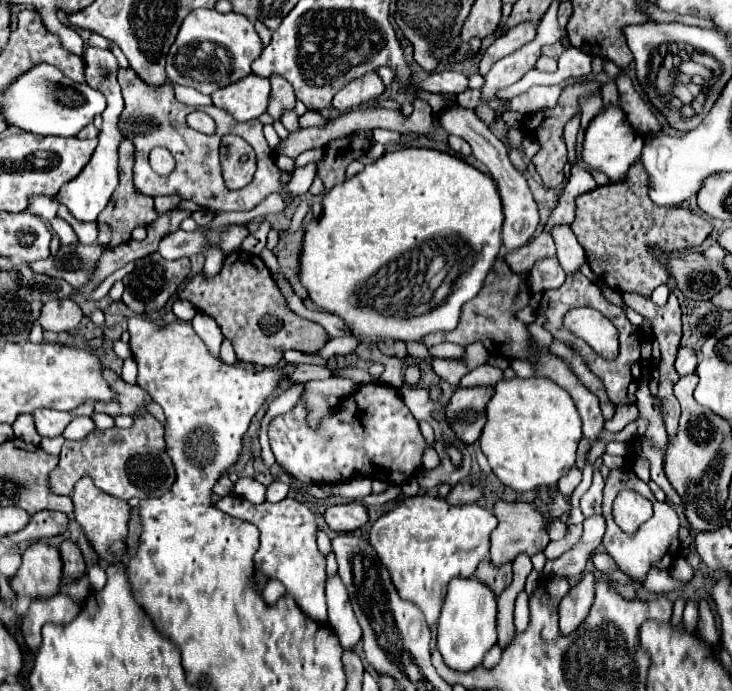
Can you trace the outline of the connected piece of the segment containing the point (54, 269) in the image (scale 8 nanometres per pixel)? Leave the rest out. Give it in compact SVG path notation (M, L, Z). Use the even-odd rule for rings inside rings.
M78 242L72 246L60 246L56 256L32 262L30 268L52 278L62 278L72 288L84 288L90 284L90 272L94 272L94 264L98 264L98 256L102 256L102 252L104 248L98 242L90 246Z

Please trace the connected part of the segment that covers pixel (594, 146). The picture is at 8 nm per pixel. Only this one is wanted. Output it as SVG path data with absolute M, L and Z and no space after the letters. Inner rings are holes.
M608 104L586 128L582 162L588 166L588 170L598 170L606 174L610 182L616 184L622 182L626 178L626 170L630 170L632 164L640 160L642 148L644 148L644 138L632 128L626 112L620 106Z

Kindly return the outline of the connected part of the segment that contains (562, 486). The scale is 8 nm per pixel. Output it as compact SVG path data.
M573 466L569 472L558 481L557 487L569 500L570 495L572 495L572 492L580 484L581 480L582 472Z

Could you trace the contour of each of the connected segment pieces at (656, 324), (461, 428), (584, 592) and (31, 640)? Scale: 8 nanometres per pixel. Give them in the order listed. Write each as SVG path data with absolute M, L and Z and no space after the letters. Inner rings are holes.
M624 292L622 294L626 306L630 306L632 310L636 310L638 314L642 314L648 322L650 322L650 328L652 328L652 346L654 346L654 354L652 354L652 362L656 362L656 380L658 380L658 386L656 386L656 396L662 398L664 402L664 420L666 420L666 430L670 436L674 436L674 432L678 430L678 416L680 416L680 404L676 400L676 396L672 394L672 386L678 382L678 374L676 374L676 368L674 368L674 362L676 360L676 352L680 347L680 306L678 306L678 300L674 294L670 294L668 298L668 304L666 306L656 306L650 298L646 296L640 296L640 294L634 294L634 292Z
M458 388L448 406L446 418L454 428L456 436L464 444L474 444L486 422L486 402L492 398L494 388Z
M586 572L582 580L570 588L570 592L560 602L560 632L566 636L574 632L590 612L594 600L594 576Z
M58 592L56 596L34 600L32 606L28 608L26 616L22 618L22 636L24 636L26 644L32 650L36 650L38 644L42 644L40 630L46 622L68 624L70 620L74 620L74 616L78 614L80 608L82 608L82 604L76 604L76 600L70 600L70 596L66 596L66 592Z

